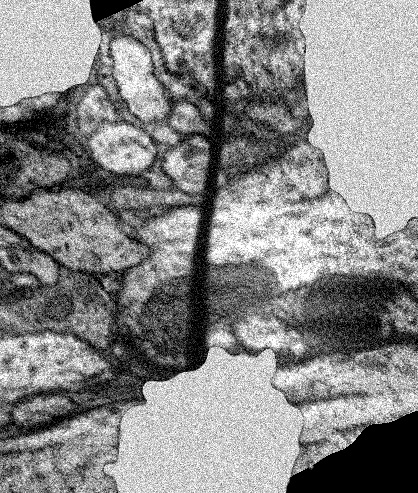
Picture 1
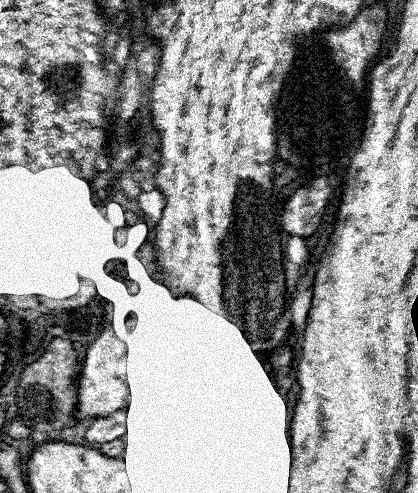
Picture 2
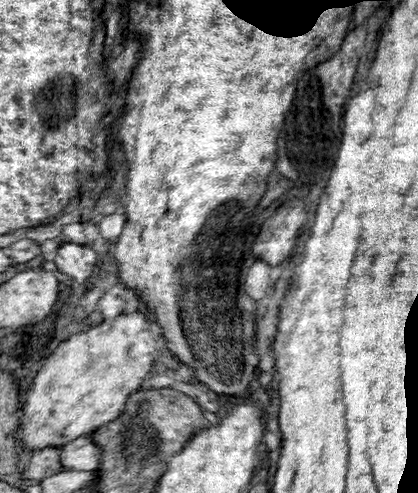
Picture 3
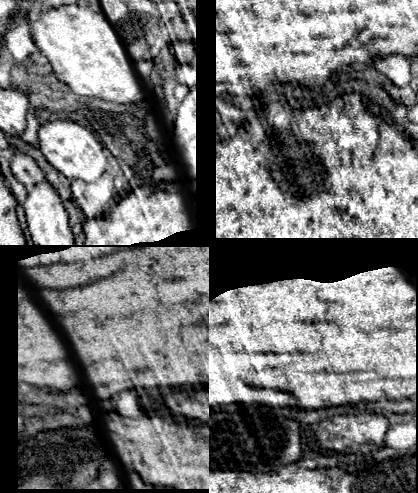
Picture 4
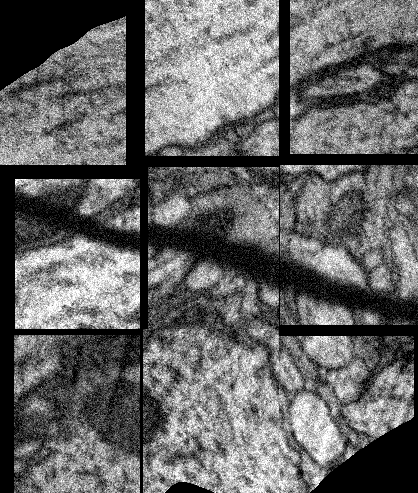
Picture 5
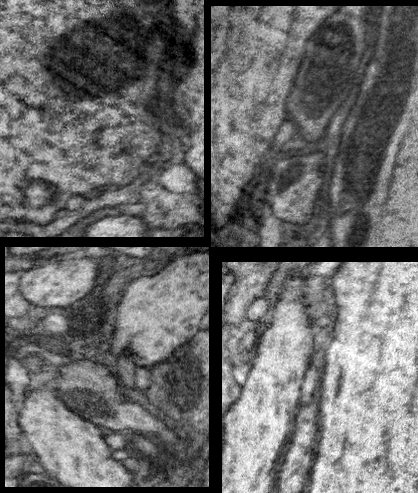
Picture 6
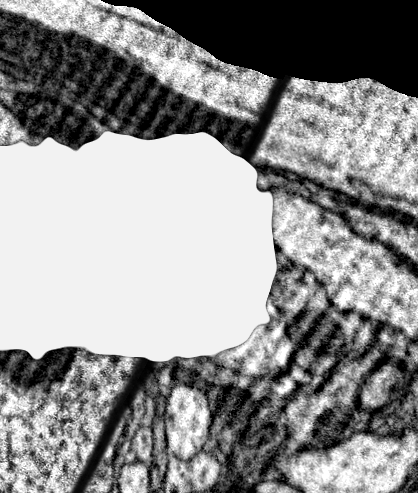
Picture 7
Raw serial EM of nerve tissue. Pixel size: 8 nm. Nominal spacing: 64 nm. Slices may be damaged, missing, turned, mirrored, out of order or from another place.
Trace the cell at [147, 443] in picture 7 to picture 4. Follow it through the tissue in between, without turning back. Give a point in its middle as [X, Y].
[24, 167]

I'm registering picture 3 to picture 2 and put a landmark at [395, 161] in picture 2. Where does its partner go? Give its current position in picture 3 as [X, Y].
[358, 201]

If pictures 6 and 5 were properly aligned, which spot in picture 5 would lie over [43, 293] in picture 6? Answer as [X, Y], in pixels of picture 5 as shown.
[334, 345]

